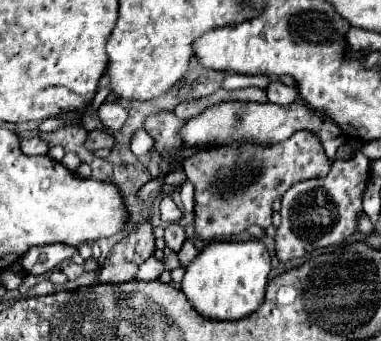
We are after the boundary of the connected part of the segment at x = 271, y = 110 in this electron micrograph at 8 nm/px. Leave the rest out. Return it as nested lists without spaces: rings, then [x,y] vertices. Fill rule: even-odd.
[[[298,99],[290,105],[274,105],[274,103],[252,103],[252,101],[222,101],[206,107],[200,115],[188,119],[180,129],[182,147],[202,147],[202,149],[220,149],[230,147],[232,143],[256,143],[262,147],[272,147],[276,143],[286,141],[296,131],[312,131],[324,145],[328,159],[336,157],[338,147],[344,143],[340,129],[314,111],[308,111],[306,105]]]

